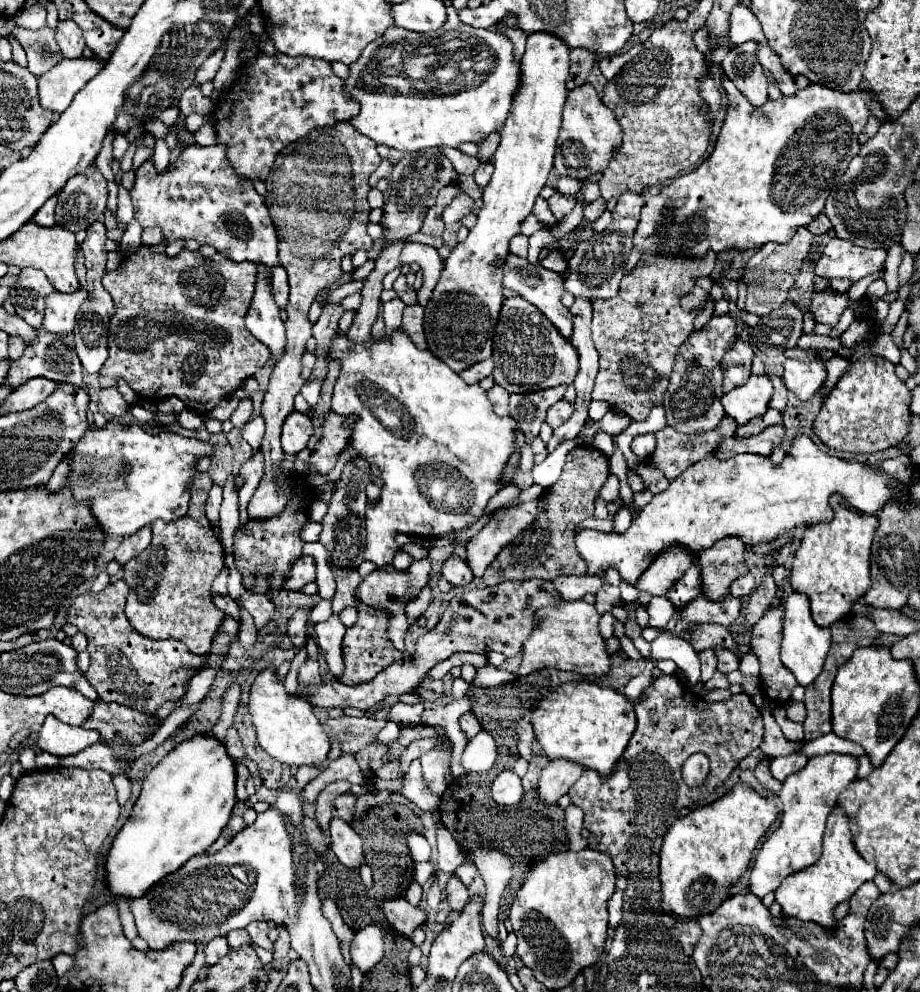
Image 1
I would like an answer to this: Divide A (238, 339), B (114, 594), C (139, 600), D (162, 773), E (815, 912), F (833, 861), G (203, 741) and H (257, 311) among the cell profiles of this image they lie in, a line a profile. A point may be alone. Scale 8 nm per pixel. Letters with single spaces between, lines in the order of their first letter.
A
B
C
D G
E F
H

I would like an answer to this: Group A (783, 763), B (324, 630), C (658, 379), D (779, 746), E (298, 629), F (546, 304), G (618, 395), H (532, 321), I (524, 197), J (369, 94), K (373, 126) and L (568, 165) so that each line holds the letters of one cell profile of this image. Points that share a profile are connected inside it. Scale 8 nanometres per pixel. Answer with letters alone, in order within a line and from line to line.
A
B
C G
D
E
F
H
I
J K
L

